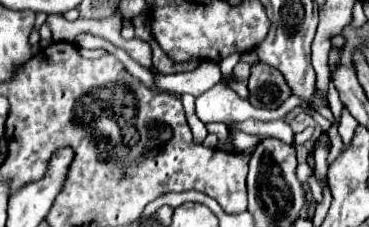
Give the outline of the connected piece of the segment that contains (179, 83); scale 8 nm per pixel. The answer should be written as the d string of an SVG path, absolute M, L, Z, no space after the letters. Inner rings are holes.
M203 60L201 66L193 72L179 72L171 76L155 76L155 88L173 92L173 94L193 94L199 96L201 92L207 92L211 86L215 86L221 80L221 68L217 62Z

